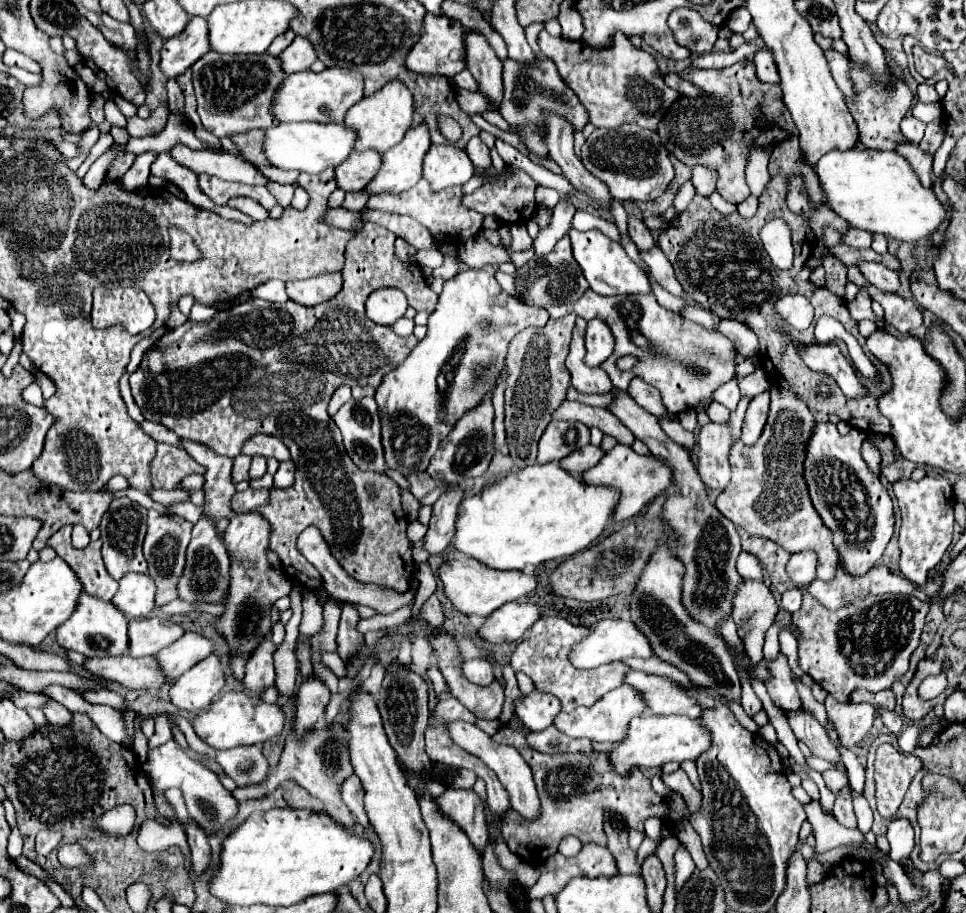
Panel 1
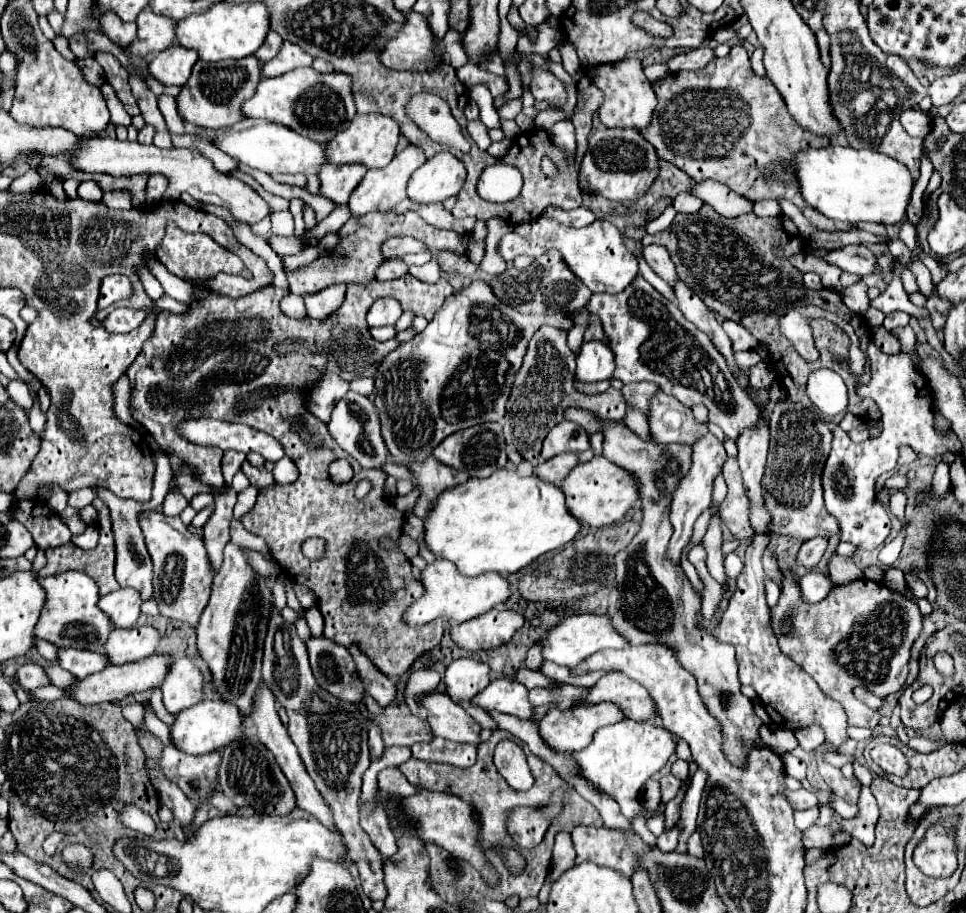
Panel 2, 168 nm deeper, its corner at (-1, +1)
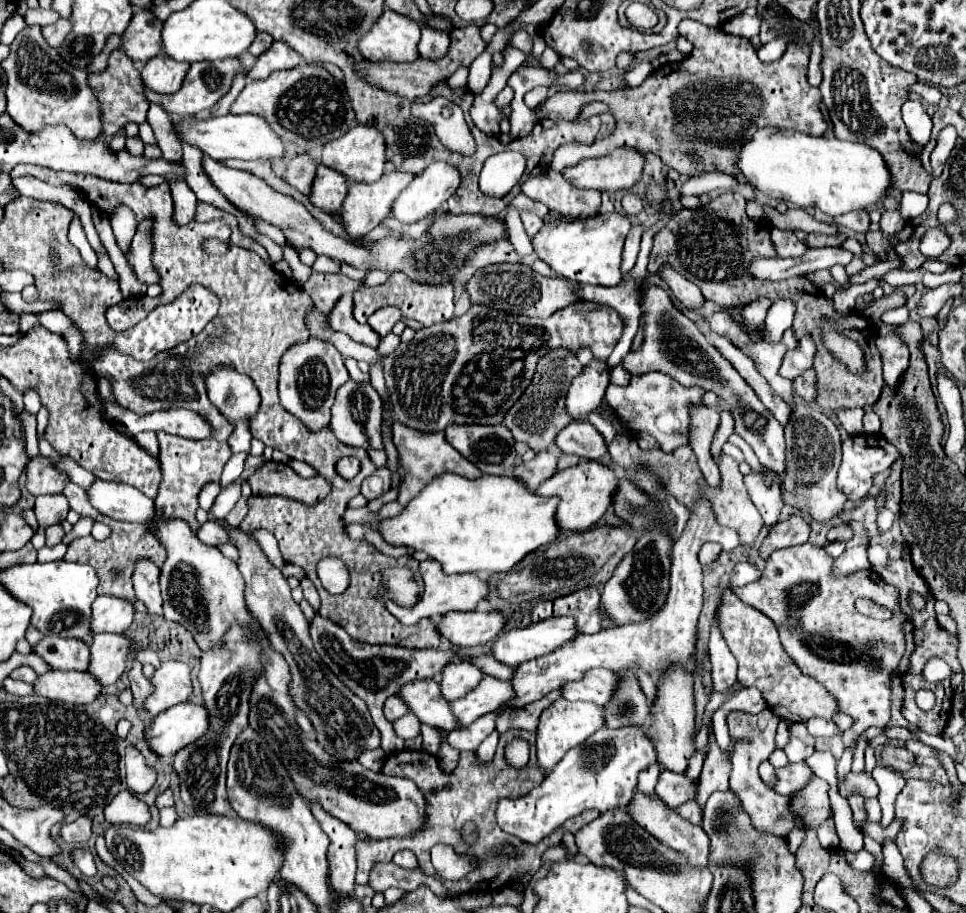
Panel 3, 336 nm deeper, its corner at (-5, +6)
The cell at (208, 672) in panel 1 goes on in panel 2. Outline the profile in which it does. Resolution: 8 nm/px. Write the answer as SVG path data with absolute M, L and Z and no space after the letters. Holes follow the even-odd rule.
M177 659L169 667L161 691L163 691L163 705L171 713L179 713L185 707L191 707L201 701L201 671L189 659Z

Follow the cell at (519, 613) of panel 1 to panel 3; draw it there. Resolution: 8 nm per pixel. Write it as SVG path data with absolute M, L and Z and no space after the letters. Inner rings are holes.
M451 612L445 614L437 624L441 636L445 636L455 646L481 646L497 638L503 630L505 618L501 612Z

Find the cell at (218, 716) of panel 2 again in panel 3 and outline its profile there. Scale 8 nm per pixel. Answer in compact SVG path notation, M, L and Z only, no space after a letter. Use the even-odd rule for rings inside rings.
M183 702L155 716L145 738L155 754L169 758L207 734L207 726L207 708L203 704Z

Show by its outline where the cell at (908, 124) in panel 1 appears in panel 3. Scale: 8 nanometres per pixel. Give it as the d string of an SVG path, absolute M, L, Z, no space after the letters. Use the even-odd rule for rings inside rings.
M907 100L903 104L903 122L911 134L911 138L917 144L927 144L931 136L931 118L925 112L923 104L919 100Z

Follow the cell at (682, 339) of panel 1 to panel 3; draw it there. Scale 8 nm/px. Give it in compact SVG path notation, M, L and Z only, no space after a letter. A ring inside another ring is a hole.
M645 282L641 288L641 320L643 320L643 344L639 350L629 352L621 364L629 374L645 374L659 370L669 374L679 384L691 388L699 386L707 392L715 392L721 400L721 408L727 408L735 420L735 432L753 448L759 462L775 472L785 470L785 438L783 426L771 418L771 412L755 398L751 386L739 378L737 370L711 346L711 342L699 332L693 320L675 308L665 288Z

